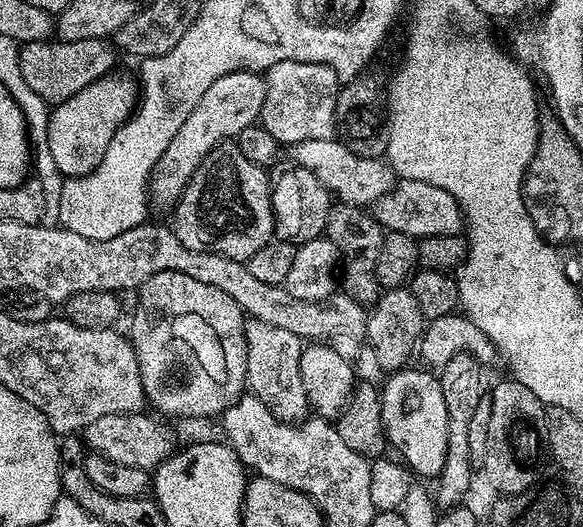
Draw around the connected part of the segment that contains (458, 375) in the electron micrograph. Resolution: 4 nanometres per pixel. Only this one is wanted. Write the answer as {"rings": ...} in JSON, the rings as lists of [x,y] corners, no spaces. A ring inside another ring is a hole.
{"rings":[[[463,354],[451,357],[445,365],[440,367],[437,374],[440,390],[443,393],[443,402],[447,407],[447,453],[443,470],[435,480],[437,492],[434,491],[433,497],[436,505],[443,510],[456,507],[471,484],[473,463],[469,454],[467,426],[477,409],[477,404],[483,400],[479,371],[481,368],[477,361],[472,356]]]}

